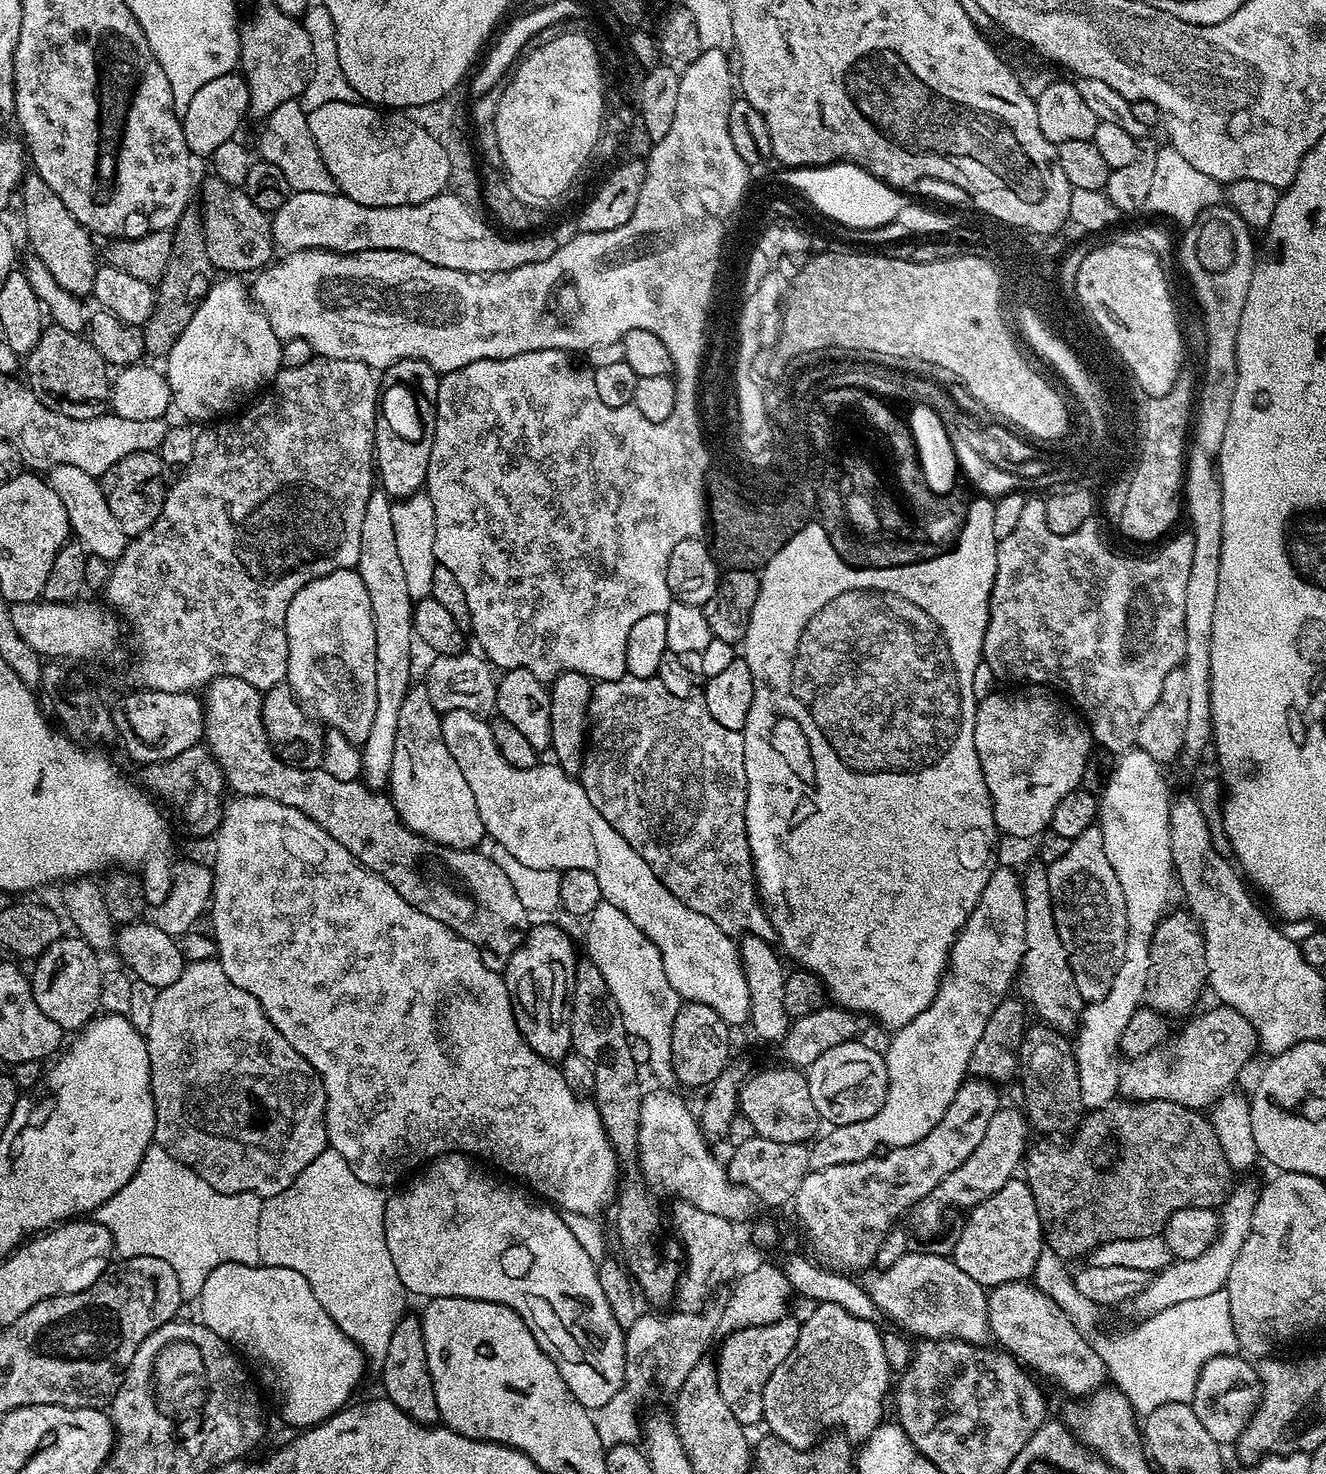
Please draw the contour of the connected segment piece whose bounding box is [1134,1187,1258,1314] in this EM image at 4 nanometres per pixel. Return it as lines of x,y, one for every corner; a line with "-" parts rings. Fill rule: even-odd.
1233,1187
1228,1196
1234,1198
1234,1214
1242,1214
1242,1232
1240,1234
1228,1232
1226,1224
1218,1224
1216,1241
1202,1254
1198,1254
1198,1258
1176,1260
1155,1278
1149,1279
1148,1287
1134,1300
1137,1310
1144,1312
1143,1314
1161,1312
1178,1302
1190,1302
1190,1298
1204,1298
1206,1294
1221,1291
1227,1285
1230,1269
1234,1266
1234,1258
1238,1258
1238,1250
1242,1250
1242,1242
1246,1242
1246,1238
1250,1234
1257,1195
1258,1192
1255,1187
1251,1187
1248,1196
1238,1194
1238,1189

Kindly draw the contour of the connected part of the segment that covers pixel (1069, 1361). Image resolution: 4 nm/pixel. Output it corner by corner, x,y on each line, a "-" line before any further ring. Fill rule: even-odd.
1015,1280
999,1284
987,1293
987,1297
989,1333
994,1340
996,1336
997,1342
1001,1344
999,1347
1007,1355
1015,1358
1021,1365
1027,1366
1033,1373
1041,1372
1044,1376
1053,1376
1068,1391
1080,1392
1076,1394
1091,1394
1105,1383
1103,1380
1108,1376
1108,1368
1096,1353
1095,1347
1084,1341
1085,1333
1077,1327
1072,1317
1060,1309
1042,1290
1036,1288
1034,1283

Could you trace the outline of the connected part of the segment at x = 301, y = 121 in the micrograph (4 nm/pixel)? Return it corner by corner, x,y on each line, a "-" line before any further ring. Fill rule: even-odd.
299,99
282,102
278,110
263,117
262,124
264,129
260,132
259,155
282,170
292,192
330,194
337,191
336,179
332,177
330,170
326,170
326,162
322,162
322,154
314,142
314,134
310,134
308,113
304,111

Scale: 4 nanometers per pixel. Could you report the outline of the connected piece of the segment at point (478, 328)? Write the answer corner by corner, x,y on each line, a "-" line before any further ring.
362,250
361,252
289,252
281,255
267,268
255,273
250,284
250,295
257,308
264,313
270,322
274,334
281,342
285,340
305,340
310,342
313,353
317,357
353,360
370,366
373,370
383,370
394,362
414,358
425,360
430,367
443,374
453,372
470,362
479,360
505,360
512,352
512,276
501,276
499,272
463,272
462,270
446,270
446,266
434,266
434,262
426,262
418,258
418,254
406,254
398,250

